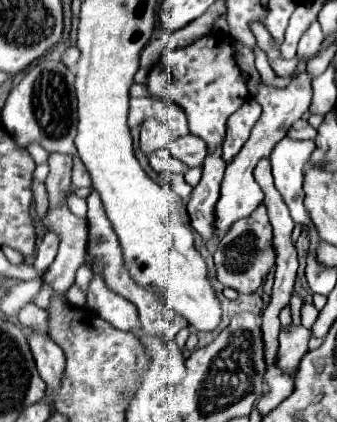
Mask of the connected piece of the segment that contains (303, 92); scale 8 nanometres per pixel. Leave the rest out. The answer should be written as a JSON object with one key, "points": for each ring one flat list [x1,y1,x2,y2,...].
{"points":[[304,74,304,78,292,80,292,84,288,88,284,88,284,90,268,88,264,84,258,88,256,102,262,104,264,112,262,112,262,118,258,120,258,126,254,126,246,146,240,150,240,154,226,168,226,174,224,174,224,180,222,180,222,188,220,188,220,200,216,204,216,220,214,220,214,228,216,228,218,240,230,230,230,226,236,220,250,216,256,210,256,206,262,202,264,194,262,194,262,188,258,186,258,182,254,180,252,172,254,172,256,164,262,158,270,156,270,152,286,136,290,126,308,110,310,100,312,100,312,86,310,86,310,82,312,82,312,78,308,74]]}

